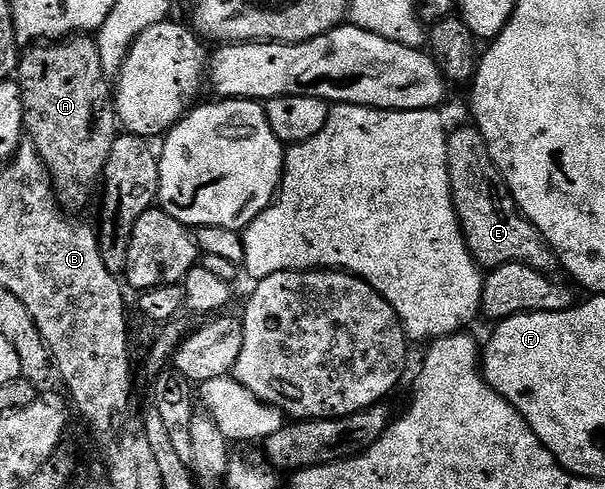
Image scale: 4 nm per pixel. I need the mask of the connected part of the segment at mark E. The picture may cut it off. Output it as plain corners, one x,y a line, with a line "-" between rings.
476,126
457,127
448,132
447,165
453,194
453,208
461,223
467,249
482,269
522,263
544,275
552,276
555,256
552,247
537,232
536,227
517,209
517,202
497,171
484,137

